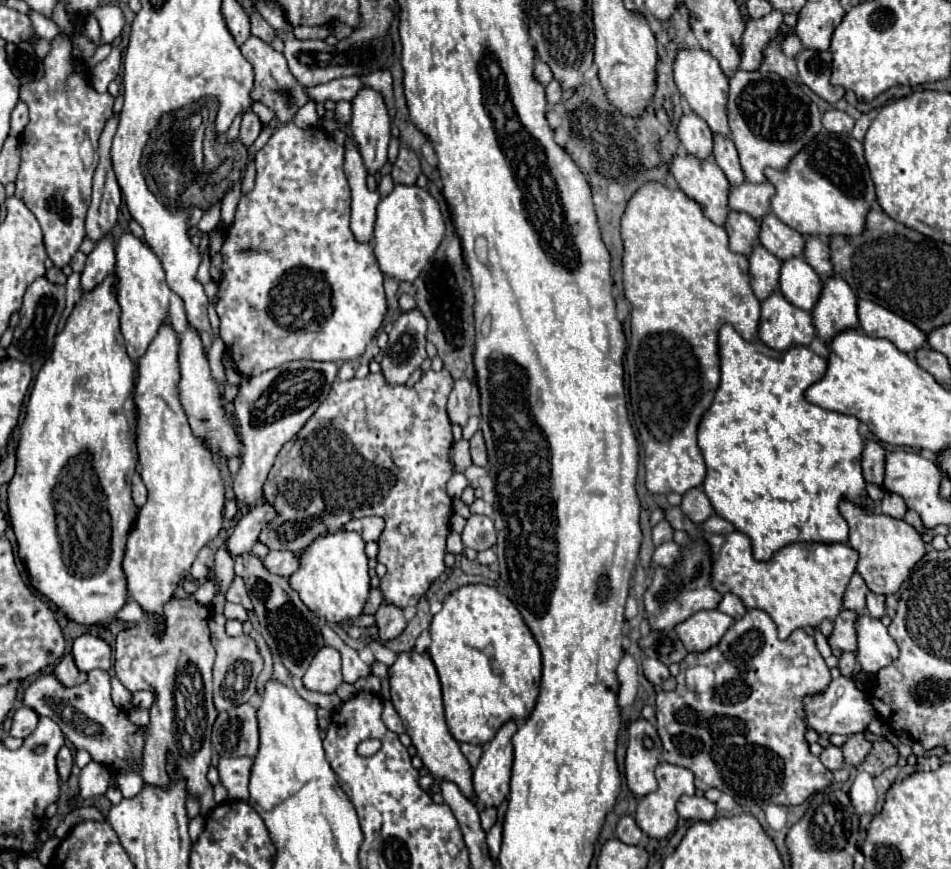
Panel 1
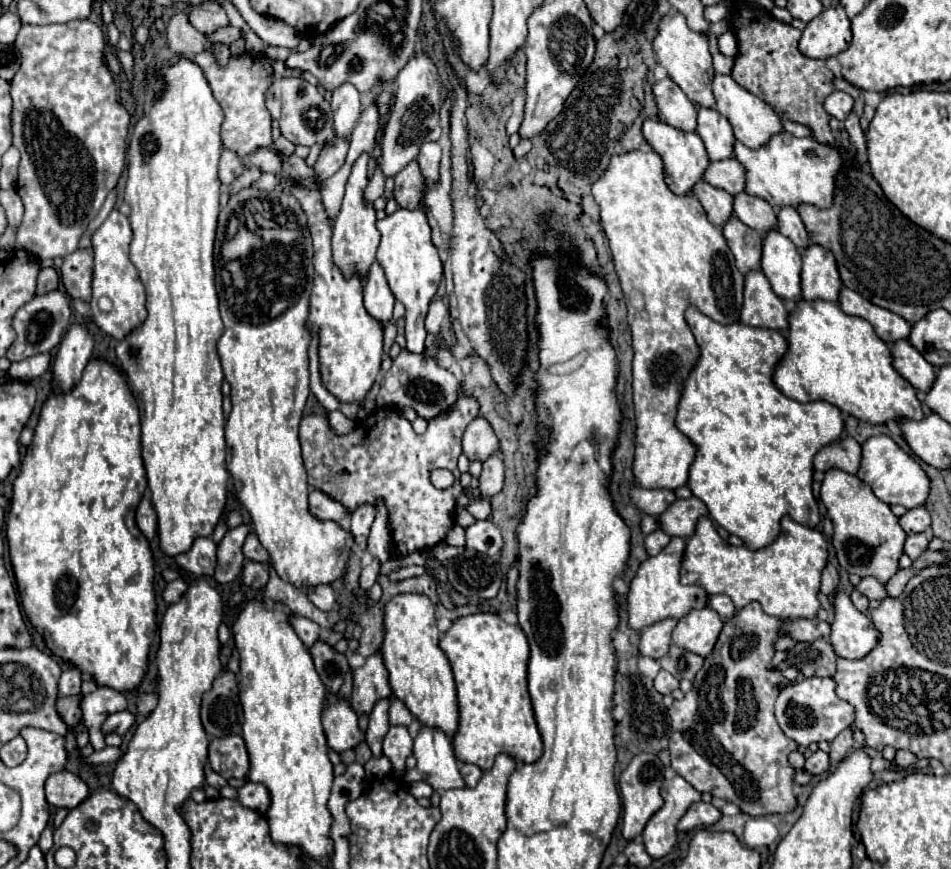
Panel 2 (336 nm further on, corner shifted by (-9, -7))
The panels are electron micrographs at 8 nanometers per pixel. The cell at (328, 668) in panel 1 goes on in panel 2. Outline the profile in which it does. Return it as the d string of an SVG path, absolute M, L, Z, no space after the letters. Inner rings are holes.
M329 698L323 712L323 728L327 746L337 754L355 748L365 740L365 734L357 726L357 714L349 706L349 700Z

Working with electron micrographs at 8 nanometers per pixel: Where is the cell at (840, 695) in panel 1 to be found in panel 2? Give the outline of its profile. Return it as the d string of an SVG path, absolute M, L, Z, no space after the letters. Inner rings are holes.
M805 678L795 686L787 686L779 692L775 702L775 718L787 738L795 740L799 746L809 746L811 742L827 740L831 742L841 730L849 728L855 720L855 708L845 700L835 696L833 678Z

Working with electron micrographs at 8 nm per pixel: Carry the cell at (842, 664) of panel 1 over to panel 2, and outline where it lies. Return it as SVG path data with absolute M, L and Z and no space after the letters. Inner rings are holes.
M819 638L815 642L797 642L793 648L787 648L785 658L785 662L791 668L797 668L805 678L833 676L835 660L837 656L829 644L829 638Z

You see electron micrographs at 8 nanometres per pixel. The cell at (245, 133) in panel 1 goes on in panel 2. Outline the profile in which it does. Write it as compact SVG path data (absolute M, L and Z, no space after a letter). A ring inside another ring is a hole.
M223 150L221 154L221 160L219 160L219 180L223 186L231 184L235 178L239 178L243 172L243 164L241 164L241 158L231 152L231 150Z

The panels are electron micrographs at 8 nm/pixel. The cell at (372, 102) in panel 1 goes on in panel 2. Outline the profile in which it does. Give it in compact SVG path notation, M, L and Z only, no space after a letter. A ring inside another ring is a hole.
M363 154L353 164L353 170L351 170L351 176L347 182L347 190L345 190L345 198L343 198L343 206L333 224L333 242L331 242L333 260L345 278L353 278L353 276L361 276L363 280L367 278L367 272L369 272L371 264L375 262L375 252L377 252L379 238L381 238L379 230L375 226L375 222L377 222L375 210L373 210L373 206L363 202L363 190L369 182L367 180L367 162L369 162L369 156Z

